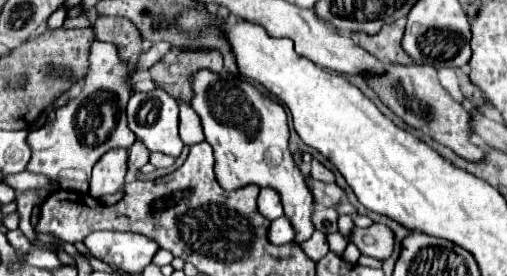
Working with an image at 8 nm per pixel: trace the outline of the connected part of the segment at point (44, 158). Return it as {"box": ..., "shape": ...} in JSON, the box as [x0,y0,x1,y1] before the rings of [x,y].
{"box":[26,40,138,192],"shape":[[[94,40],[88,52],[88,72],[82,78],[82,90],[68,104],[56,110],[54,120],[28,132],[30,160],[26,170],[56,180],[63,190],[88,192],[89,179],[96,161],[112,148],[130,148],[136,140],[128,128],[126,104],[132,94],[132,72],[138,60],[122,60],[116,46]]]}

